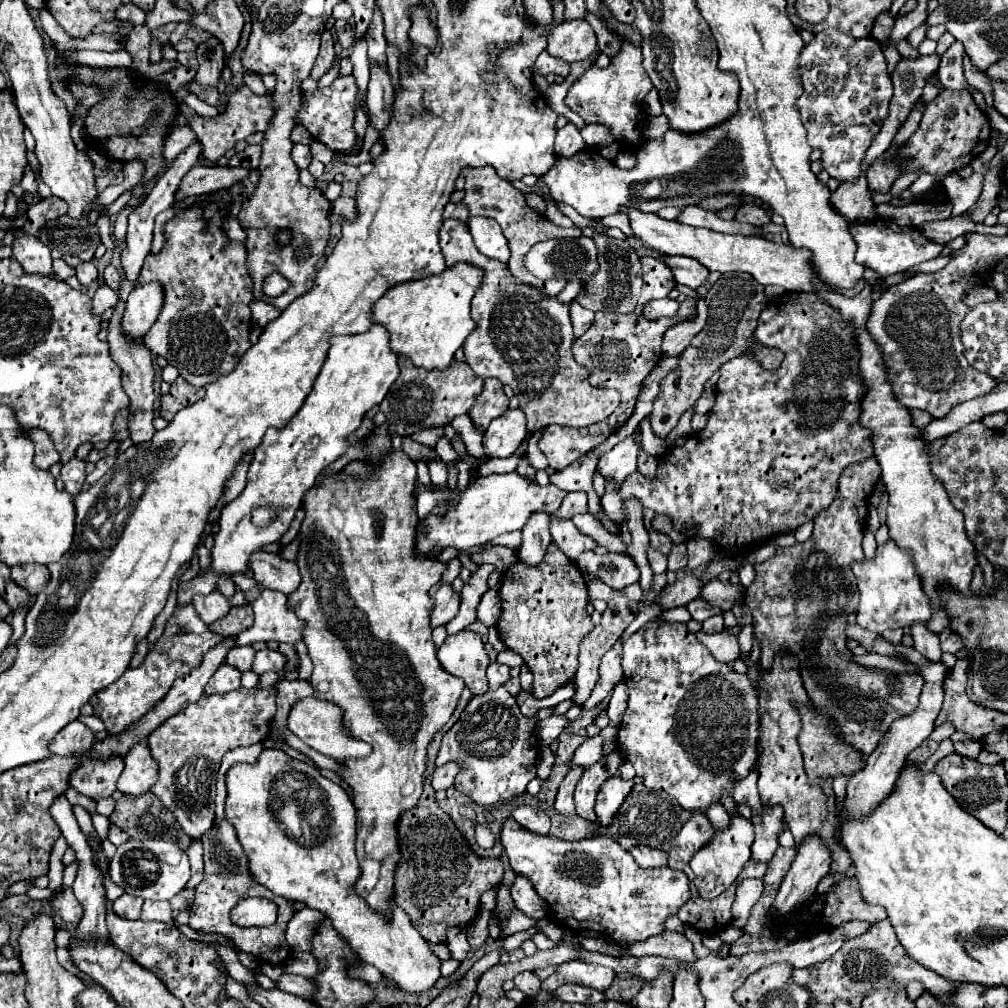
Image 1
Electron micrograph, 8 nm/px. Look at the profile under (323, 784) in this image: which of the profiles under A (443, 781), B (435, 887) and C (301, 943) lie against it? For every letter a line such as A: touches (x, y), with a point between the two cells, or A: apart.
A: apart
B: touches (410, 920)
C: touches (315, 909)

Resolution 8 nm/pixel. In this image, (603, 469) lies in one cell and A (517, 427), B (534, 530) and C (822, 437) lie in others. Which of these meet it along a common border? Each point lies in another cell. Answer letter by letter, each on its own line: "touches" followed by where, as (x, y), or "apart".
A: apart
B: apart
C: touches (622, 481)

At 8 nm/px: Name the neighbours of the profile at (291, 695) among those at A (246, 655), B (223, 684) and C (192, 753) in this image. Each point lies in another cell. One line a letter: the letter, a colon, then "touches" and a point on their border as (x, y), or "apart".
A: apart
B: apart
C: touches (275, 701)

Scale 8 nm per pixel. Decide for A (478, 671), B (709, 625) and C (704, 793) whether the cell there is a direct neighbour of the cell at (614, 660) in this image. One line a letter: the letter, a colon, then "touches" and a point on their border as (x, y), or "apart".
A: apart
B: apart
C: touches (621, 659)

